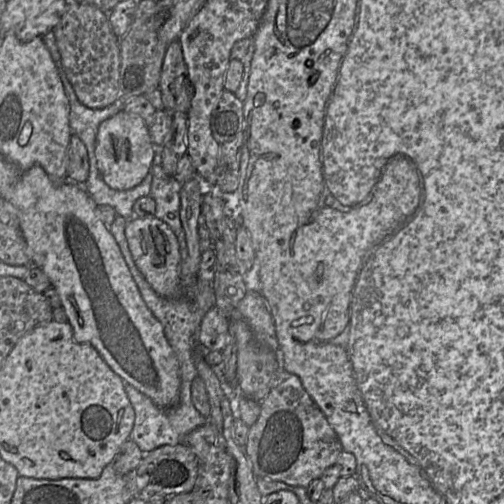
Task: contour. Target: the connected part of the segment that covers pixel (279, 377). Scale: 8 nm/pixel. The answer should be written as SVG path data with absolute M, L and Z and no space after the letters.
M279 369L260 408L258 419L248 427L243 447L256 477L307 488L314 479L320 479L328 467L337 463L341 442L297 375Z

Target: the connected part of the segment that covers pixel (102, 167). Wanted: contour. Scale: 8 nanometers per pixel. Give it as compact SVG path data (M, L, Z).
M121 109L111 118L103 121L97 131L95 156L97 167L104 182L114 190L129 190L142 182L151 172L155 146L148 126L137 115Z

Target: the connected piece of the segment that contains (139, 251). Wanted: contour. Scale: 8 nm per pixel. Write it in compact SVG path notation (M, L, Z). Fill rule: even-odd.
M133 216L125 226L125 237L135 265L152 289L162 297L178 298L181 291L181 257L178 240L170 227L154 216Z

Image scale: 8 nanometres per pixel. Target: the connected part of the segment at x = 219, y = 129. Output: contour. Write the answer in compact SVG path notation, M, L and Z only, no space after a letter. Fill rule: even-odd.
M224 89L217 107L212 111L210 129L218 144L225 143L243 133L243 102L234 93Z

